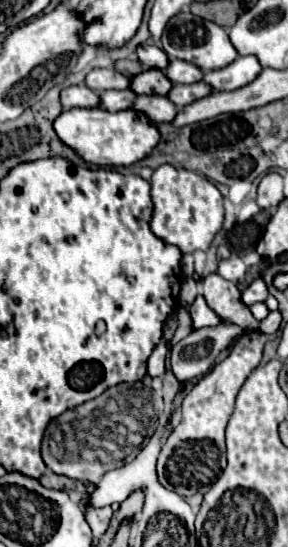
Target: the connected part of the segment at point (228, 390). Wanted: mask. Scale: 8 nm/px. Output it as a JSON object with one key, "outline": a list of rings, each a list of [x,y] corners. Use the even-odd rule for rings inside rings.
{"outline":[[[260,331],[244,333],[230,349],[228,357],[216,363],[214,369],[208,375],[204,375],[184,397],[182,419],[174,427],[158,455],[156,471],[160,485],[164,485],[170,491],[176,491],[182,497],[188,497],[194,493],[206,493],[218,481],[220,473],[226,467],[226,423],[234,411],[234,401],[240,387],[244,385],[248,375],[258,367],[264,343],[268,339],[272,337]]]}

